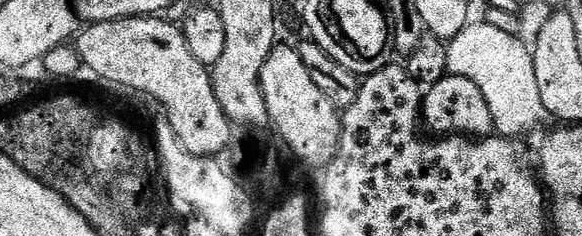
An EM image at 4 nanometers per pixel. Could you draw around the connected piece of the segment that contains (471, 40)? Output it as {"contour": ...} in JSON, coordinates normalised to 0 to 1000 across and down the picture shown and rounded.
{"contour":[[[837,93],[806,102],[785,157],[768,178],[768,309],[799,322],[826,373],[833,424],[840,441],[840,475],[847,475],[851,568],[866,585],[885,585],[904,551],[912,551],[931,500],[942,496],[936,441],[930,441],[930,390],[923,390],[923,305],[916,288],[916,212],[885,144],[863,127],[857,110],[842,110]]]}

